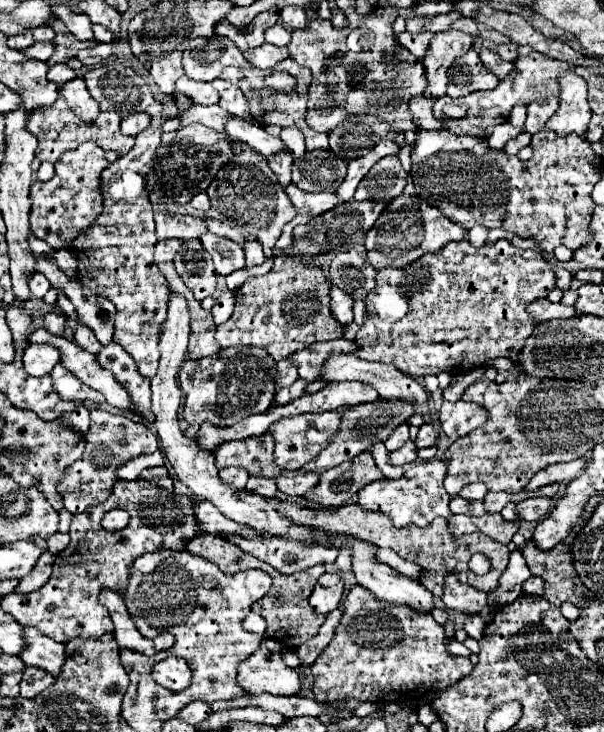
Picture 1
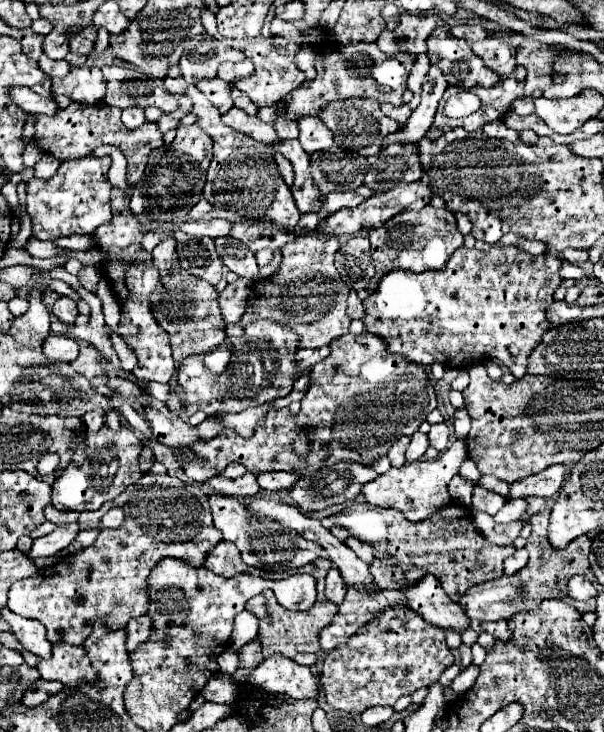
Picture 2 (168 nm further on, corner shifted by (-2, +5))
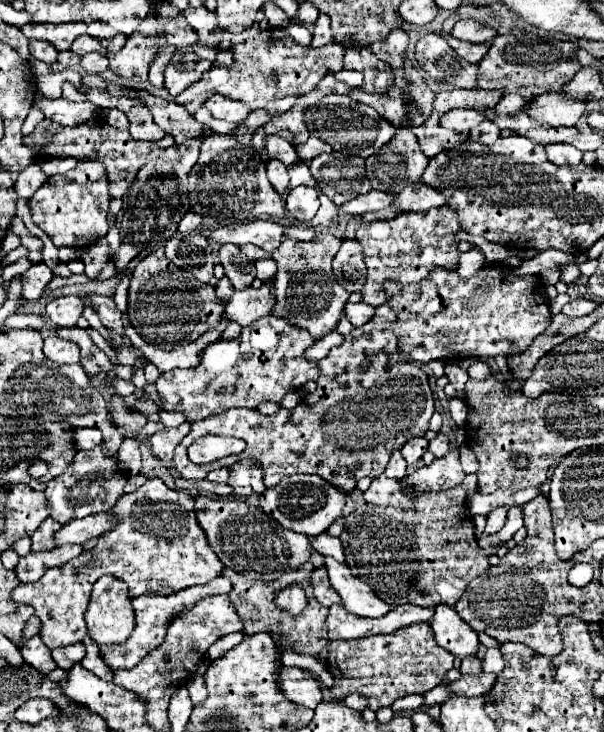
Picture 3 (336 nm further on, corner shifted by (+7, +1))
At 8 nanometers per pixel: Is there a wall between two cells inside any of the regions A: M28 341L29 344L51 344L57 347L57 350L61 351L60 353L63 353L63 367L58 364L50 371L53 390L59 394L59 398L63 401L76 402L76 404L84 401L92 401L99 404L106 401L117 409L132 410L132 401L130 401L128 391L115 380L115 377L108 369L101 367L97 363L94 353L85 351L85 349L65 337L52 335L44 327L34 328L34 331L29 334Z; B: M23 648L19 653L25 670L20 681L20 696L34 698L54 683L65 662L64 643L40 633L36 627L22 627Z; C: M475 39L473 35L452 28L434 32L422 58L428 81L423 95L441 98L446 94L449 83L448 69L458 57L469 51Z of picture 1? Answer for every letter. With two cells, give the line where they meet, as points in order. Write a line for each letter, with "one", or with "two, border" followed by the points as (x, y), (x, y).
A: two, border (63, 367), (88, 386), (97, 390), (105, 400)
B: two, border (25, 666), (38, 666), (55, 676)
C: one

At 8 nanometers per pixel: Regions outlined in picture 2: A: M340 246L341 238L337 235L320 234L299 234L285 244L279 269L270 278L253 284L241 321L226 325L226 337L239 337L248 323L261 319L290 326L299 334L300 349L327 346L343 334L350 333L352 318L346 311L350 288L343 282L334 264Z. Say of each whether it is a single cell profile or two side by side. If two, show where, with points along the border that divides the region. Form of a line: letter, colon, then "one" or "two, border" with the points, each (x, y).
A: one

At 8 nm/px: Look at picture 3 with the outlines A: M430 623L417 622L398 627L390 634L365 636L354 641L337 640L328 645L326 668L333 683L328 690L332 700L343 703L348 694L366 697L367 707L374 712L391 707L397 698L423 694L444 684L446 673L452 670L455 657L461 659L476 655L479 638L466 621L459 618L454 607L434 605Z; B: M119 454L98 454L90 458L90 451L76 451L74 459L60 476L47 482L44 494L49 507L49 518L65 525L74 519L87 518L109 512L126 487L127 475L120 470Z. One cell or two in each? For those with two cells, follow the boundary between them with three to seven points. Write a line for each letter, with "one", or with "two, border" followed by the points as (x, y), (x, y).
A: two, border (429, 623), (433, 632), (433, 639), (455, 656)
B: one

